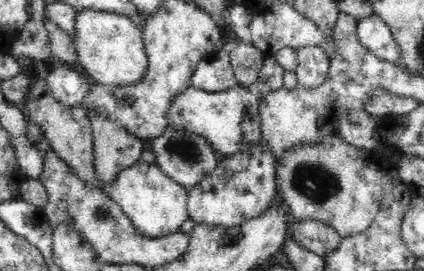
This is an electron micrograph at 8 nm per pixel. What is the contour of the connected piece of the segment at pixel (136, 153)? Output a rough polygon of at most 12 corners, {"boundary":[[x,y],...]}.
{"boundary":[[101,117],[95,181],[109,188],[139,162],[145,141]]}

